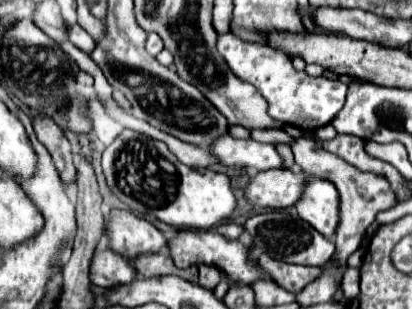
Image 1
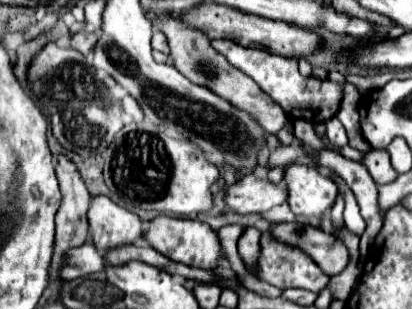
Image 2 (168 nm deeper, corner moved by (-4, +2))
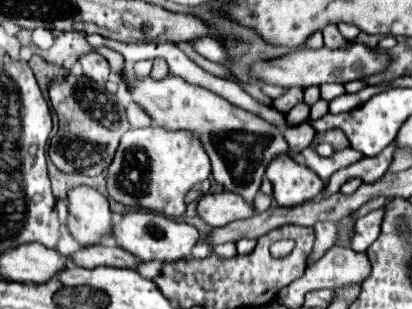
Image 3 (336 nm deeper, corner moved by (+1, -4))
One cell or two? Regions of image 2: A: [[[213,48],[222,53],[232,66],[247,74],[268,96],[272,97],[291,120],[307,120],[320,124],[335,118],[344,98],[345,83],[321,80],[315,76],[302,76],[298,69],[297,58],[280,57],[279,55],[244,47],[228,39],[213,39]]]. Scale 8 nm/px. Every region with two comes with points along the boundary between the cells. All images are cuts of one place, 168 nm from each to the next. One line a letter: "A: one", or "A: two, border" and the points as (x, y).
A: one

